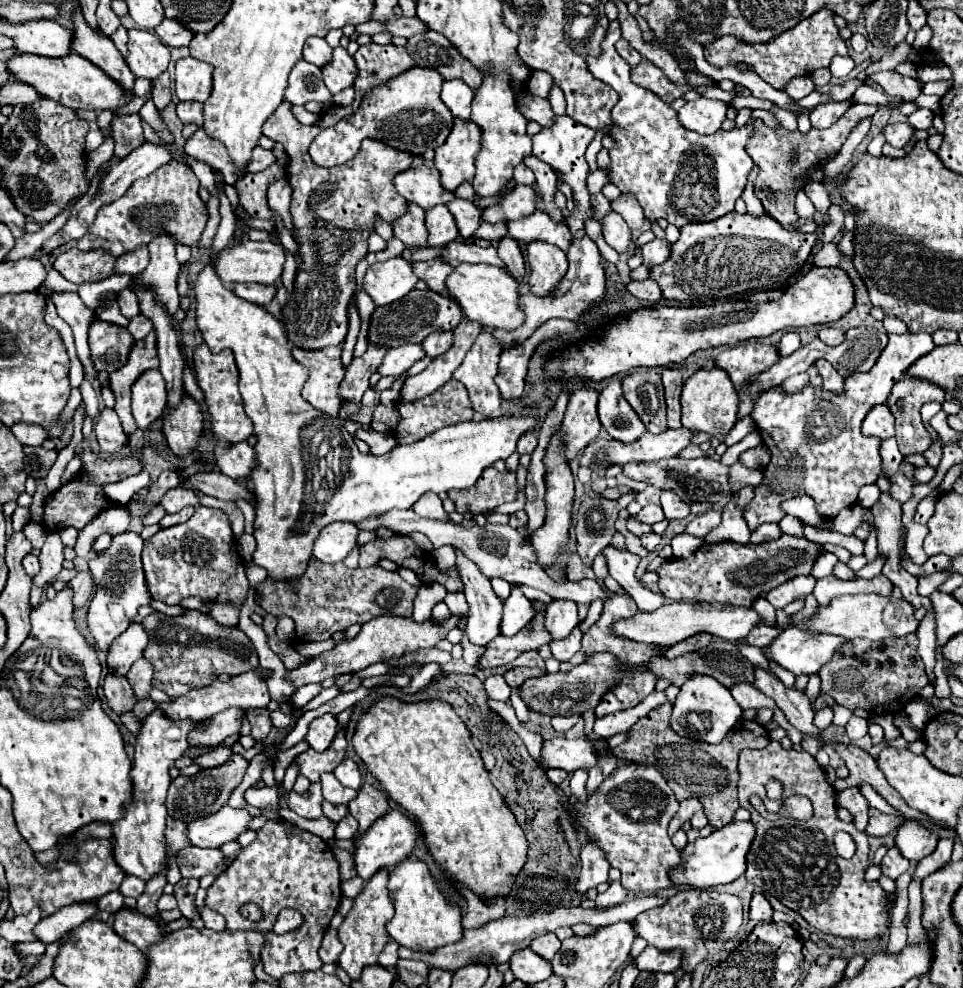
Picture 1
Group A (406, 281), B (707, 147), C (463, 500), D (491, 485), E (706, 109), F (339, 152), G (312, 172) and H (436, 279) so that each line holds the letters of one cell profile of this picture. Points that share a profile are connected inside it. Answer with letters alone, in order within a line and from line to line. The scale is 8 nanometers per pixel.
A
B
C D
E
F
G
H

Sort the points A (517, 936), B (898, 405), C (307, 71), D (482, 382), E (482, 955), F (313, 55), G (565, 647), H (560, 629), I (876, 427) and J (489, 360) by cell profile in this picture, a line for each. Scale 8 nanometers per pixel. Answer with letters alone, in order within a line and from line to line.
A E
B
C
D J
F
G
H
I

